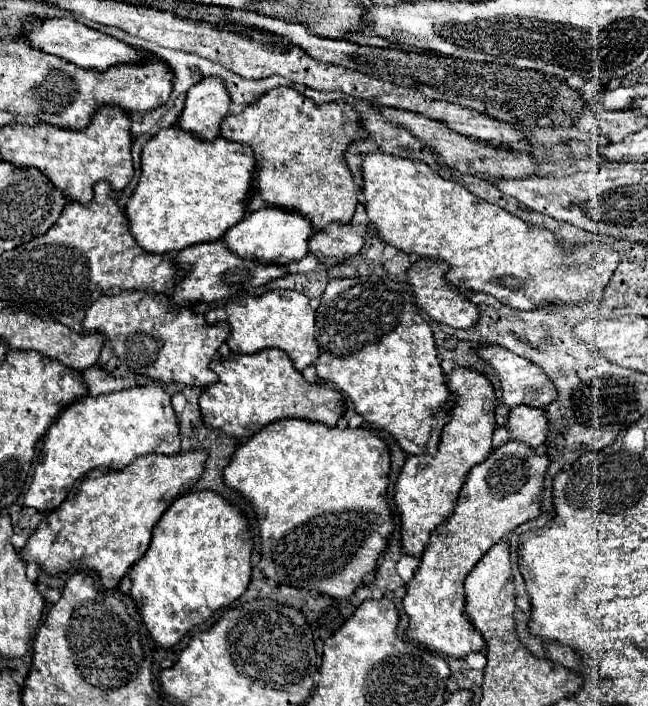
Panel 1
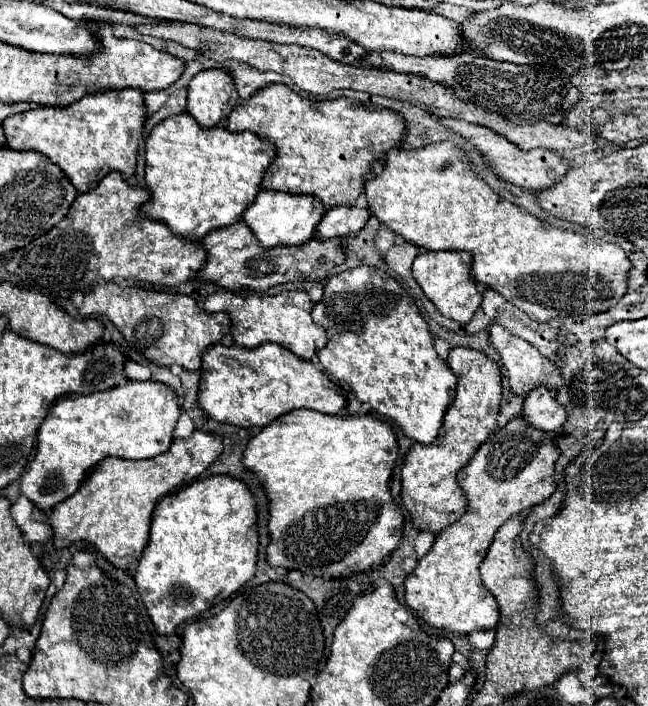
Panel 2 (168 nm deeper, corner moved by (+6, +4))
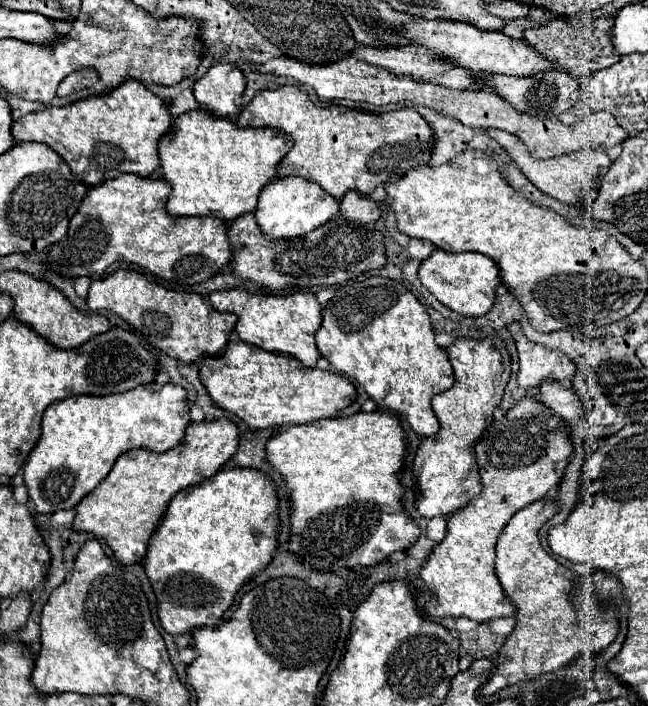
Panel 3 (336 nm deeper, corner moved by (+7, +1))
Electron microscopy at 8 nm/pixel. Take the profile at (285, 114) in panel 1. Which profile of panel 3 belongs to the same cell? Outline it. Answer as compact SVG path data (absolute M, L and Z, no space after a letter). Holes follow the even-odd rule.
M286 85L258 91L238 115L240 127L274 127L288 133L294 141L288 155L278 165L280 177L300 175L342 199L346 191L370 195L378 185L404 175L406 171L428 165L434 145L434 131L414 109L398 109L382 115L348 107L316 105L308 93Z

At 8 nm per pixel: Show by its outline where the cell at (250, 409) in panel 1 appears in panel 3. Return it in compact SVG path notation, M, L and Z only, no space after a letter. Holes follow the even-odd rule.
M230 341L222 355L204 357L200 361L200 379L218 407L238 415L252 429L302 425L336 417L338 411L356 399L356 387L346 377L334 371L310 369L294 357L268 353L246 341Z

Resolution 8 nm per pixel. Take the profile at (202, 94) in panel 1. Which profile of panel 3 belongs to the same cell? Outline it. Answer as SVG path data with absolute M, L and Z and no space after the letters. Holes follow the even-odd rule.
M216 63L194 83L194 97L206 111L236 121L242 111L242 93L246 89L244 73L232 63Z

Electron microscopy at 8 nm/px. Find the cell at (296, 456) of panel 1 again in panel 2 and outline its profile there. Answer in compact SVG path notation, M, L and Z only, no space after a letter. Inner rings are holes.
M293 410L293 412L287 412L279 418L275 418L261 432L251 436L247 442L247 448L243 452L243 466L259 478L259 482L267 494L267 500L269 500L267 528L269 528L271 542L265 550L269 566L283 568L283 570L297 570L303 576L313 576L313 578L325 578L325 576L341 578L341 576L353 576L353 574L365 572L373 564L379 564L385 556L389 556L399 546L401 528L403 528L403 512L389 494L389 478L391 478L393 466L395 466L395 460L397 460L397 438L395 438L393 428L387 422L373 418L369 414L365 414L365 416L329 416L329 414L319 414L315 410Z

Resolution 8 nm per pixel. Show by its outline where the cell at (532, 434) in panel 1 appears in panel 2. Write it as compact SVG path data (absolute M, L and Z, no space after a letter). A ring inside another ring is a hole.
M535 388L527 394L525 402L523 402L523 412L521 418L533 426L535 430L543 430L543 432L555 432L563 426L563 422L567 420L565 410L557 404L555 400L555 392L551 392L549 388Z

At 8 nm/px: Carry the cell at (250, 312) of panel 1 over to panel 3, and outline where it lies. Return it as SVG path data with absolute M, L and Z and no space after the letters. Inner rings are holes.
M236 287L228 291L214 291L208 299L216 311L230 311L238 315L236 333L246 343L252 343L264 351L296 357L304 365L316 367L320 353L314 343L314 333L322 323L322 307L312 291L292 295L256 295Z

